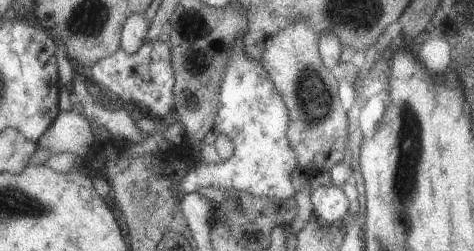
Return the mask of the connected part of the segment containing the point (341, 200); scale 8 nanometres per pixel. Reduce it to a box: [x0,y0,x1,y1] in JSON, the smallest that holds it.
[310,183,349,222]

